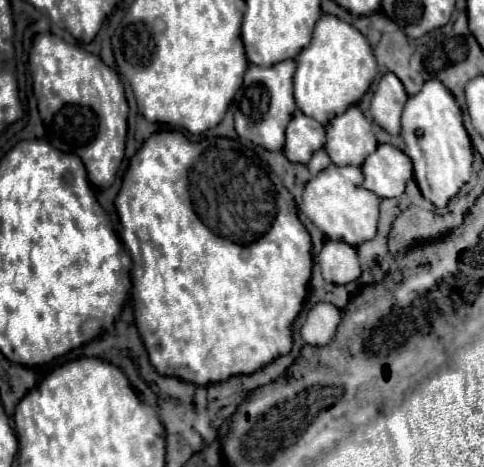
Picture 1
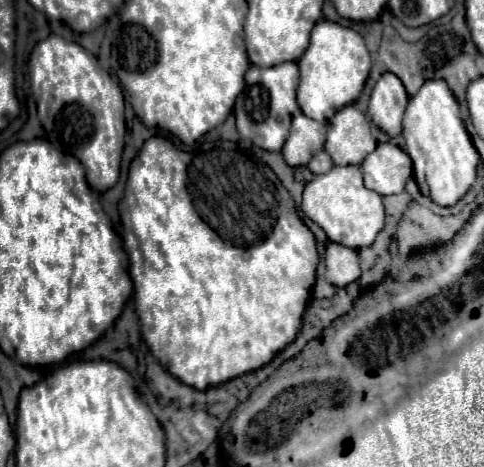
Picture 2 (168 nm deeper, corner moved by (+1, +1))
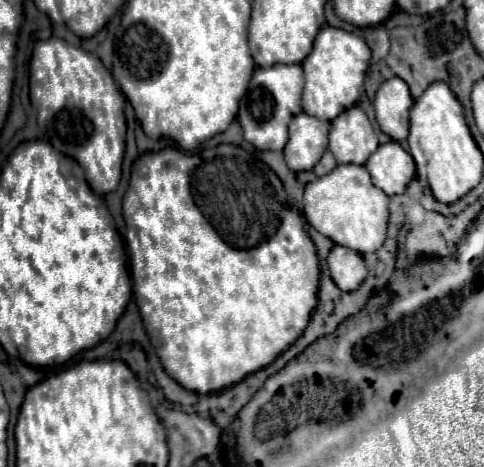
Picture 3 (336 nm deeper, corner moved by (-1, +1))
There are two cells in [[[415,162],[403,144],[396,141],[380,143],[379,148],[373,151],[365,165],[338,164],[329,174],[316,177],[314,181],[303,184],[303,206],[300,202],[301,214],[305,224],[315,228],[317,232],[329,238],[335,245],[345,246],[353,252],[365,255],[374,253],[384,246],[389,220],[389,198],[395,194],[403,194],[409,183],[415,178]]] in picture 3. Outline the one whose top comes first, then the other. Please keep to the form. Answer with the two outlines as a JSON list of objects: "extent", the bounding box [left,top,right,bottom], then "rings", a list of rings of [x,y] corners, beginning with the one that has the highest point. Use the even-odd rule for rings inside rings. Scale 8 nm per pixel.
[{"extent":[364,140,416,197],"rings":[[[392,140],[380,143],[364,166],[369,171],[373,185],[390,197],[403,194],[416,176],[411,154],[403,144]]]},{"extent":[300,164,389,255],"rings":[[[338,164],[336,168],[334,168],[329,174],[325,174],[325,176],[316,177],[314,181],[310,181],[310,183],[303,184],[302,192],[305,188],[305,196],[303,196],[303,206],[300,202],[301,214],[305,219],[305,224],[308,224],[315,228],[317,232],[329,238],[335,245],[345,246],[345,248],[349,248],[349,250],[353,250],[353,252],[358,252],[359,254],[365,255],[368,253],[374,253],[381,249],[384,246],[384,242],[386,240],[386,233],[388,230],[388,220],[389,220],[389,198],[387,194],[382,193],[380,189],[373,185],[373,181],[371,176],[369,175],[369,171],[365,169],[363,164]]]}]

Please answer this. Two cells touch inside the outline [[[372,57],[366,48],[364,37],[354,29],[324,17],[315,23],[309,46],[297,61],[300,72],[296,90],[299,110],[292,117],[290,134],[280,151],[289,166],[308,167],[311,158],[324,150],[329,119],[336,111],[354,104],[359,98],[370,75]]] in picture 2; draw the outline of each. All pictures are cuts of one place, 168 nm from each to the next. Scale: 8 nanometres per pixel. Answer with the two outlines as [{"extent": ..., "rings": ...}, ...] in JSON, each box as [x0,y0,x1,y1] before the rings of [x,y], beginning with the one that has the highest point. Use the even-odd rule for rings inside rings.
[{"extent":[296,17,372,125],"rings":[[[322,17],[311,31],[307,50],[297,61],[300,72],[296,90],[299,110],[309,118],[327,125],[336,111],[354,104],[361,95],[370,75],[372,57],[362,34]]]},{"extent":[280,111,326,168],"rings":[[[296,111],[292,117],[290,134],[280,151],[285,162],[294,168],[308,167],[311,158],[324,150],[326,127],[302,111]]]}]

